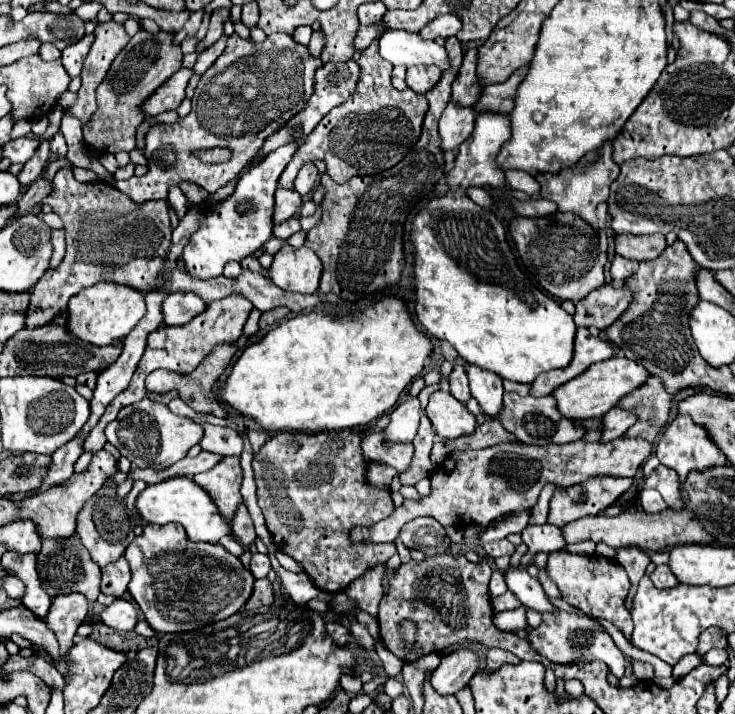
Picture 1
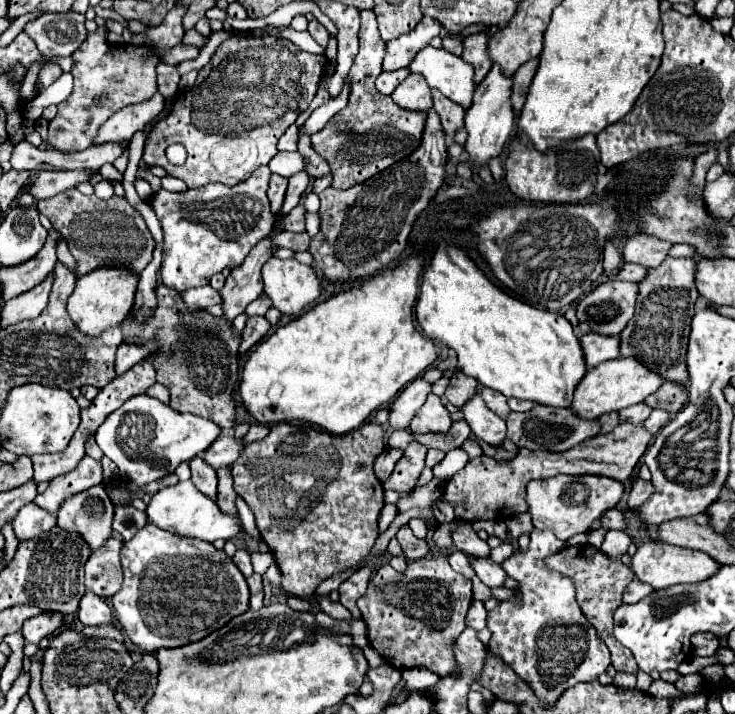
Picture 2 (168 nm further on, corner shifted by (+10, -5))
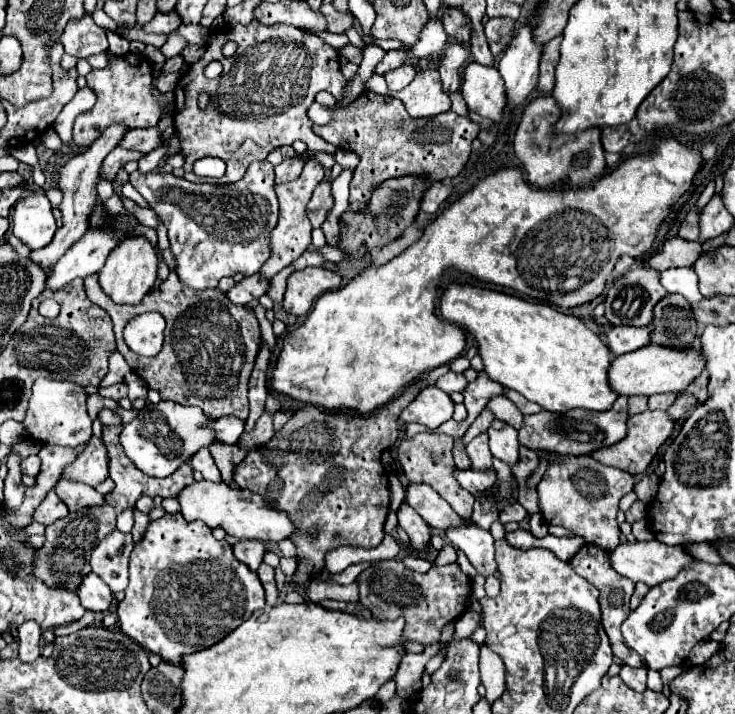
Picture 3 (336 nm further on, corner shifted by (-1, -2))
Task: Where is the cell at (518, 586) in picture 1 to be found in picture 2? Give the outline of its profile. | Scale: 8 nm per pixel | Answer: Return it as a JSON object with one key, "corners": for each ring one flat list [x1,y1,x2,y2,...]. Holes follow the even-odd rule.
{"corners":[[484,556,484,558,472,558,470,560,470,566,474,568,476,576,490,588,496,588,496,586,502,586,502,582,506,580,506,572,502,570,500,564,492,562,490,556]]}

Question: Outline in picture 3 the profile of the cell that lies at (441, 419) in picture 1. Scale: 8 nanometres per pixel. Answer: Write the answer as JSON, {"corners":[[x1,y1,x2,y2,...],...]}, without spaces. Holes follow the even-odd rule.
{"corners":[[437,387,423,389,407,409,401,413,403,423,421,423,425,427,439,427,441,423,449,421,453,417,455,403,451,397]]}

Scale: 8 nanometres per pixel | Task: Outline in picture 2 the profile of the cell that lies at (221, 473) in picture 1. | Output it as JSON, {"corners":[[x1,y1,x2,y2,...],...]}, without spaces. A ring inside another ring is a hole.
{"corners":[[196,456,192,458,190,462,190,472,192,472,192,482,194,486,210,496,210,498,216,498,216,486,218,486,218,478,216,478,216,470,202,458,202,456]]}

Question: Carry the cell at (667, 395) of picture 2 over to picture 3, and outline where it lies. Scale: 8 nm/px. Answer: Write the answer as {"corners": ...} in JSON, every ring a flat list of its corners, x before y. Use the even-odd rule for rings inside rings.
{"corners":[[703,371,699,375,699,379,695,379,685,391,681,391,679,395,693,395,699,403,703,403,707,399,707,373]]}

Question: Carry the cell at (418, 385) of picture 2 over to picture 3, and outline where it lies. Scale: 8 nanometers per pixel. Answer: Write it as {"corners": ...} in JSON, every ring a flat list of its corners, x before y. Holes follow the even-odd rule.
{"corners":[[449,371,447,375,443,375,443,377,437,379,437,387,451,395,451,393,455,393,455,391,463,391,463,389,467,387,467,381,465,381,463,375,457,375,457,373,451,373,451,371]]}

